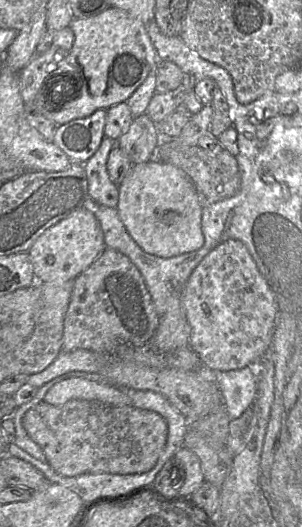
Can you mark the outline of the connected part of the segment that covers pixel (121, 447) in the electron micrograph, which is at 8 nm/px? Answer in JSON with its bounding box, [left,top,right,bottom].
[22,399,168,477]

